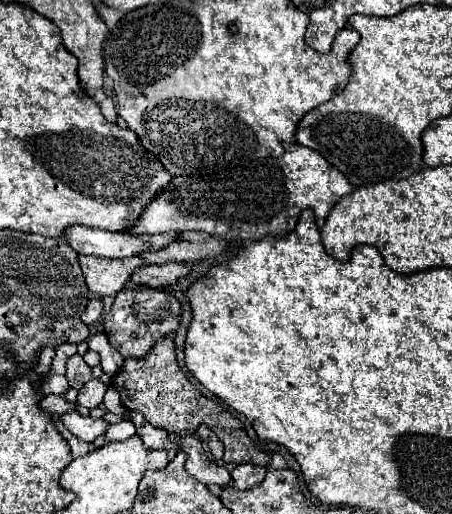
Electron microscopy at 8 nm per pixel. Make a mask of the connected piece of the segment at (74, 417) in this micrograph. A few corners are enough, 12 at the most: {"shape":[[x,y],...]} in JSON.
{"shape":[[66,411],[60,419],[72,435],[86,443],[104,435],[108,423]]}

